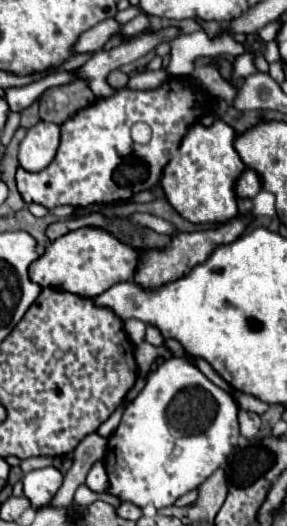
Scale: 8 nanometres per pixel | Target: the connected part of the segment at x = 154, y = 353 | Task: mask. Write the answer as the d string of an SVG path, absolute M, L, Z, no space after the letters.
M142 341L140 345L136 345L136 351L134 351L134 359L136 359L136 363L138 363L138 371L140 371L140 377L144 377L144 375L148 375L148 371L150 371L150 367L152 367L152 363L156 361L156 359L170 359L172 357L172 353L168 351L168 347L154 347L154 345L150 345L148 341Z

